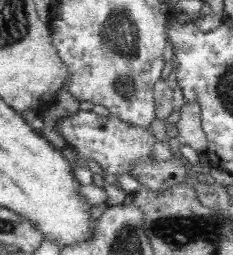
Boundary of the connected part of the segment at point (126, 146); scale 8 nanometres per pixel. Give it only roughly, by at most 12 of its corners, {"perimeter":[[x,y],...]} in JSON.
{"perimeter":[[78,110],[57,131],[85,162],[128,173],[157,144],[151,126]]}

